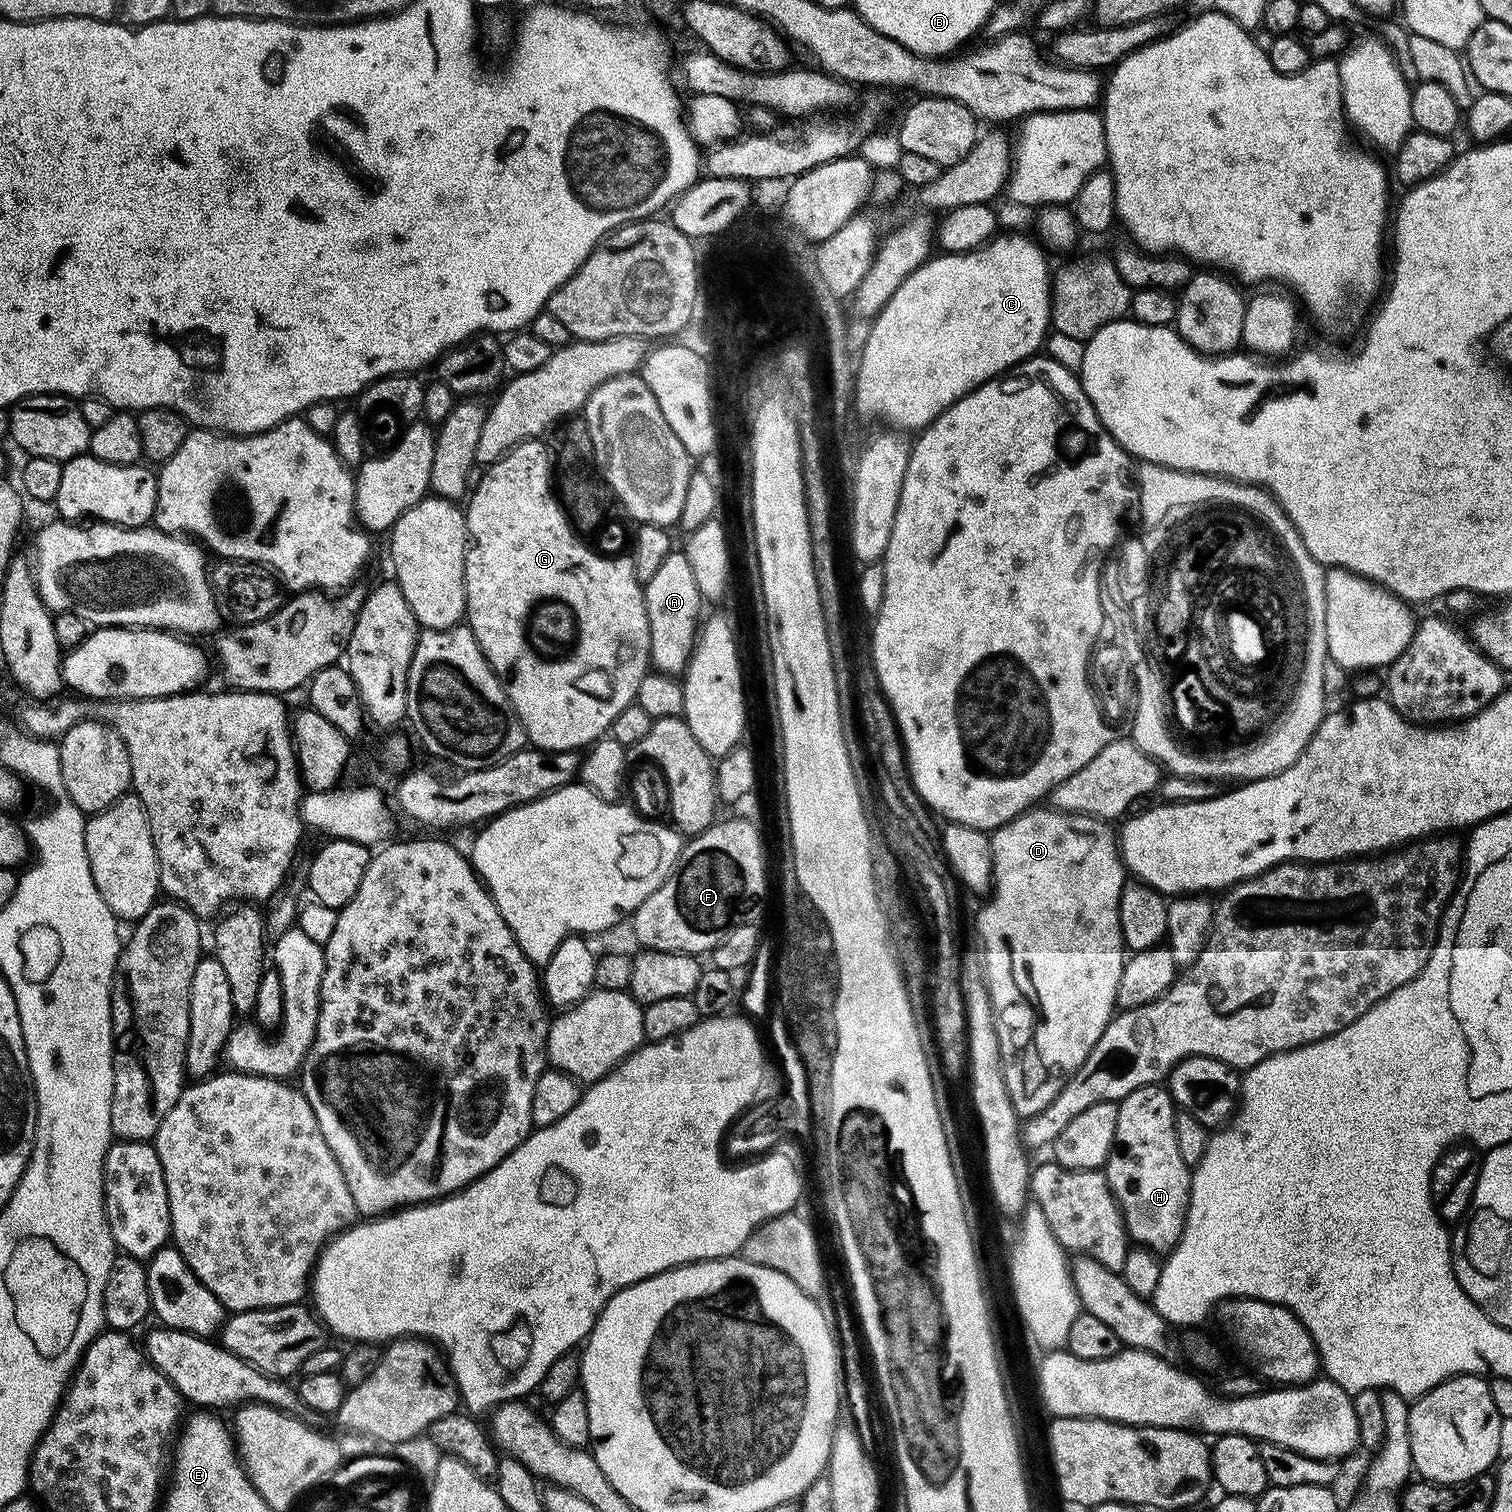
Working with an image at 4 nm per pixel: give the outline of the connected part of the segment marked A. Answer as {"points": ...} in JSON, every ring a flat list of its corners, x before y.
{"points":[[683,551,669,552,666,562,658,566,658,572,654,574,654,578,647,580,643,589,644,610,650,636,648,655,651,667,665,676,679,677,687,669,688,659,696,646,698,625,702,620,702,597]]}

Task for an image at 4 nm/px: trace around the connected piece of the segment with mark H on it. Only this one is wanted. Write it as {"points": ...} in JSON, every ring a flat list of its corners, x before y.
{"points":[[1148,1084,1131,1092,1119,1101,1115,1152,1106,1165,1108,1185,1120,1205,1127,1239,1157,1254,1173,1251,1182,1238,1192,1197,1192,1172,1178,1150,1177,1115,1178,1105,1167,1087]]}

